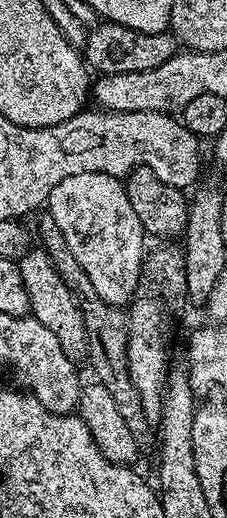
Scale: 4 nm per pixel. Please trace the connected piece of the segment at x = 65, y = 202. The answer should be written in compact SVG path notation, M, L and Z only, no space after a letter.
M77 173L53 189L46 206L101 300L126 308L145 275L145 232L133 205L129 205L124 180L105 173Z

